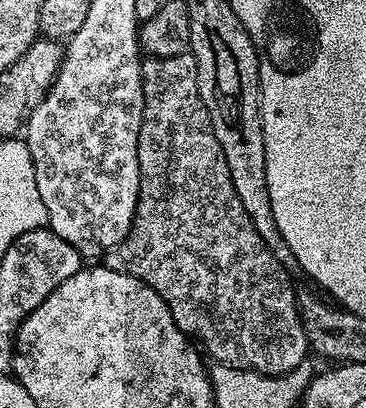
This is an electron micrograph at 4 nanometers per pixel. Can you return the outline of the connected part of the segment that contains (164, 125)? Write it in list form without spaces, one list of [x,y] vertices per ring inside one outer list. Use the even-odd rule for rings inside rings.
[[[142,60],[141,82],[143,83],[145,106],[139,127],[139,147],[137,148],[139,175],[141,176],[137,210],[133,216],[133,226],[129,229],[128,237],[120,245],[104,254],[103,263],[111,271],[126,273],[150,285],[163,299],[163,303],[167,303],[175,323],[185,332],[185,336],[196,342],[206,354],[209,352],[216,364],[230,365],[236,369],[254,369],[255,372],[263,375],[283,375],[287,371],[299,367],[299,363],[307,360],[307,354],[310,352],[309,340],[304,331],[304,323],[301,321],[301,311],[297,307],[298,290],[293,289],[294,278],[290,277],[289,272],[279,263],[279,259],[275,259],[275,255],[271,255],[267,243],[263,243],[263,239],[259,239],[259,231],[255,231],[255,223],[251,223],[247,211],[243,211],[243,203],[239,203],[239,195],[231,183],[231,171],[227,171],[227,159],[223,159],[219,139],[215,139],[213,134],[211,119],[207,115],[207,107],[199,107],[195,99],[179,99],[181,93],[173,91],[173,87],[175,87],[173,75],[169,81],[169,67],[173,67],[173,63],[155,65],[155,63],[147,63]]]

